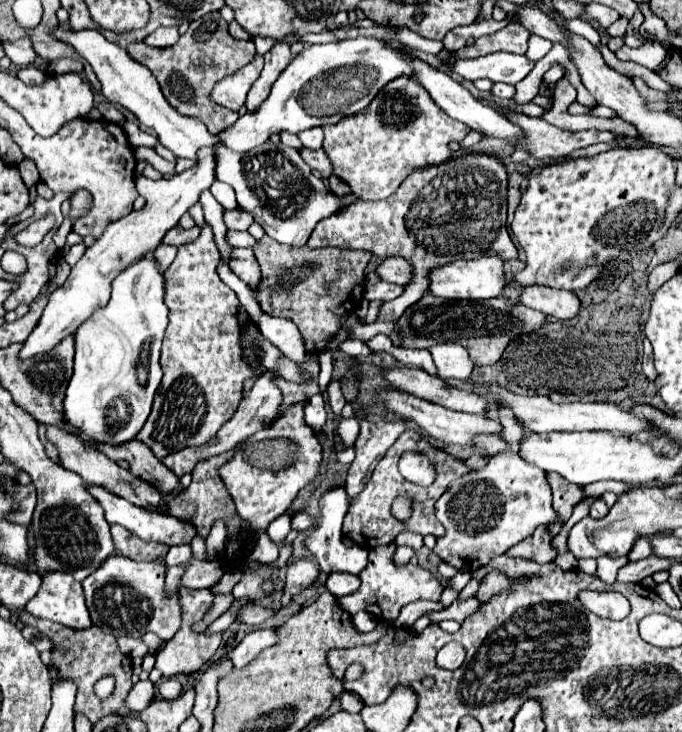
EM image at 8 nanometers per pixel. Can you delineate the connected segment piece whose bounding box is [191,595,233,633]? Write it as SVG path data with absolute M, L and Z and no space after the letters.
M221 595L221 597L215 597L213 599L213 605L211 605L211 609L207 611L207 615L199 621L199 623L195 623L191 629L195 631L195 633L201 633L201 631L205 631L215 619L219 619L225 611L227 611L227 607L233 603L233 597L229 597L229 599L225 599L225 595Z

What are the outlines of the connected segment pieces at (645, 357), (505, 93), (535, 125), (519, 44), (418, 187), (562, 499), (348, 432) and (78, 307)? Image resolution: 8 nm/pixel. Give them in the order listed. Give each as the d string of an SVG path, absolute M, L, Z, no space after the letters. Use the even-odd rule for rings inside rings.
M645 339L642 347L641 364L644 375L647 375L647 379L654 381L657 377L655 367L653 367L653 347L651 343Z
M498 82L492 87L492 94L500 99L512 99L515 95L515 86L507 83Z
M513 113L509 115L517 125L525 127L525 133L529 135L529 139L525 139L525 143L521 143L525 149L529 149L533 153L533 157L537 159L565 159L567 155L571 155L577 149L595 145L595 143L609 143L615 139L615 133L611 131L563 131L557 129L553 125L549 125L543 119L533 119L521 113Z
M511 23L505 29L487 35L487 37L479 37L475 41L475 45L471 47L463 47L455 53L449 53L447 49L443 49L437 57L445 59L445 55L465 55L465 57L481 57L487 53L495 53L495 51L507 51L507 53L525 53L527 51L527 39L529 39L529 31L519 25L519 23Z
M461 153L441 167L415 171L405 183L383 201L355 201L331 217L321 219L313 229L307 245L341 247L369 251L381 259L405 255L415 267L413 283L405 293L379 311L381 321L399 319L399 315L423 297L429 285L429 273L457 259L477 259L497 255L503 261L517 259L517 247L507 231L507 167L489 153ZM413 203L413 237L409 227L409 213Z
M547 473L547 479L553 489L553 509L557 513L557 519L567 521L573 513L573 507L583 499L583 491L557 473Z
M355 411L355 415L351 419L341 419L339 427L337 427L337 433L341 437L341 443L345 447L353 447L355 441L357 441L357 435L359 435L359 423L365 419L365 411Z
M205 147L205 151L201 151L197 167L187 169L171 179L151 181L145 175L139 175L135 183L137 183L139 195L147 197L145 207L117 219L117 223L111 223L107 227L107 231L95 241L95 245L91 245L85 251L81 261L71 267L67 281L49 297L49 303L43 311L43 317L39 319L37 327L33 329L29 339L25 341L25 345L19 353L21 359L23 357L29 359L35 353L45 353L45 351L53 349L65 335L73 335L77 331L77 327L83 321L87 321L97 309L105 307L111 297L113 279L121 271L125 271L129 265L143 259L147 253L153 253L161 245L165 233L179 223L181 215L187 213L187 209L199 201L199 193L203 189L209 189L213 181L215 181L215 177L213 177L213 151L209 151L209 147Z

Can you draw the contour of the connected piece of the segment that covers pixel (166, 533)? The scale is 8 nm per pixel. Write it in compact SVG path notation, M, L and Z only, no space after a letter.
M85 485L87 493L97 499L105 511L105 519L109 525L119 523L137 537L145 541L163 541L169 545L189 545L195 537L195 527L185 527L177 517L165 515L145 515L145 511L137 511L137 507L125 503L125 499L113 495L105 487Z

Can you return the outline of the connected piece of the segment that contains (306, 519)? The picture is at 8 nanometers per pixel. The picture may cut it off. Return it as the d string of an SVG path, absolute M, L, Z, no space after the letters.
M295 513L295 515L291 517L291 529L303 531L303 529L307 529L307 525L313 527L313 519L311 519L307 513Z

